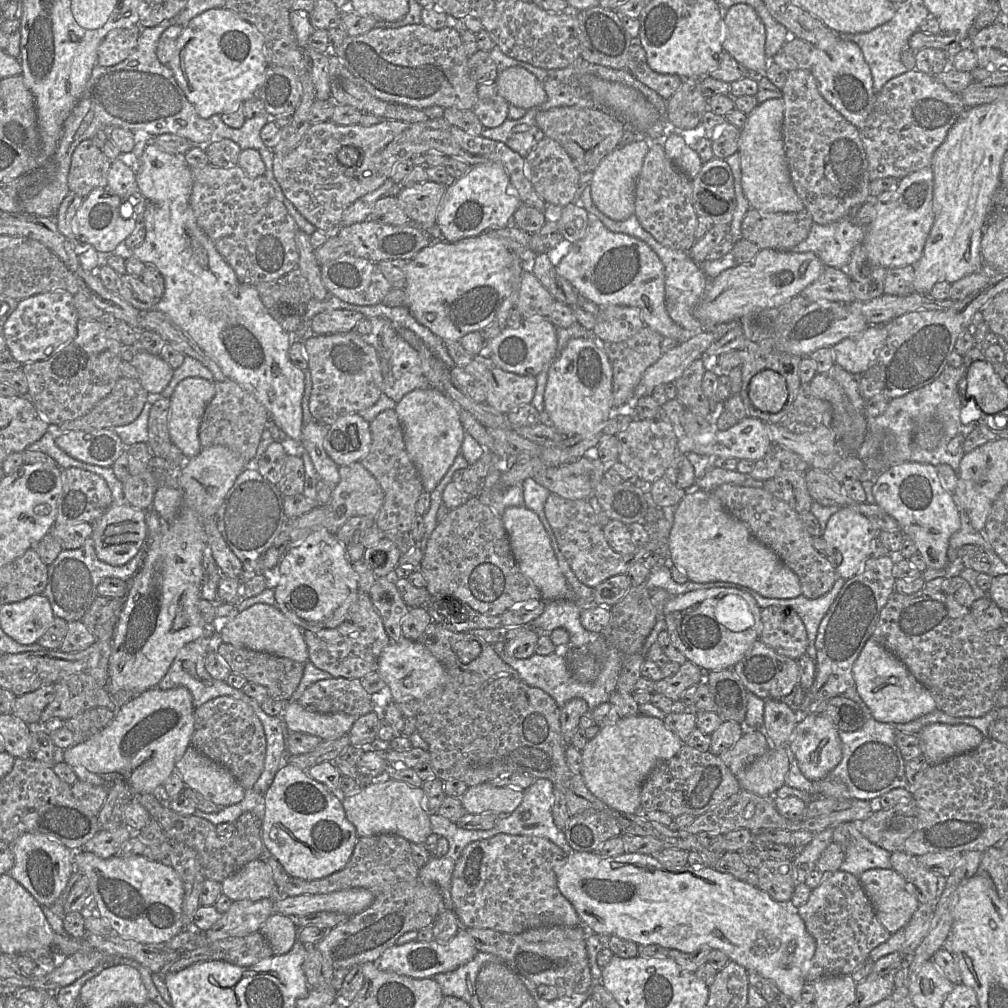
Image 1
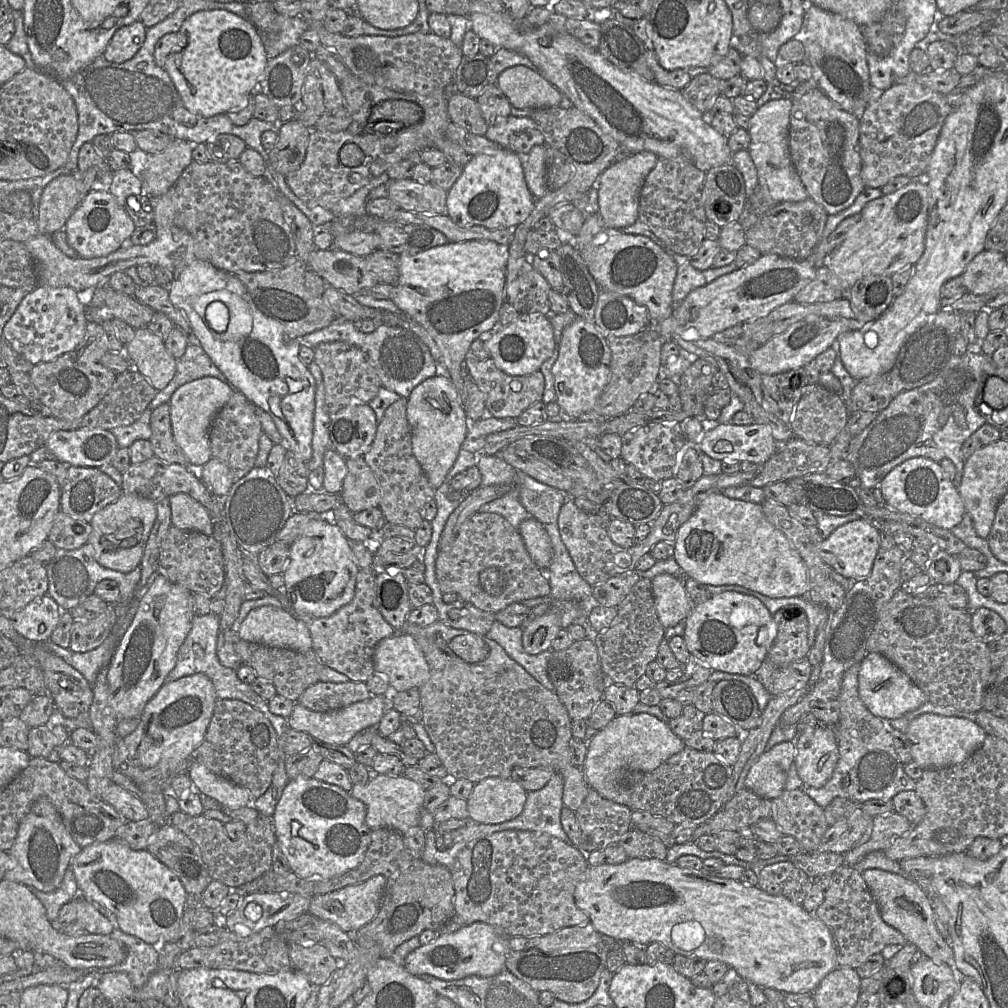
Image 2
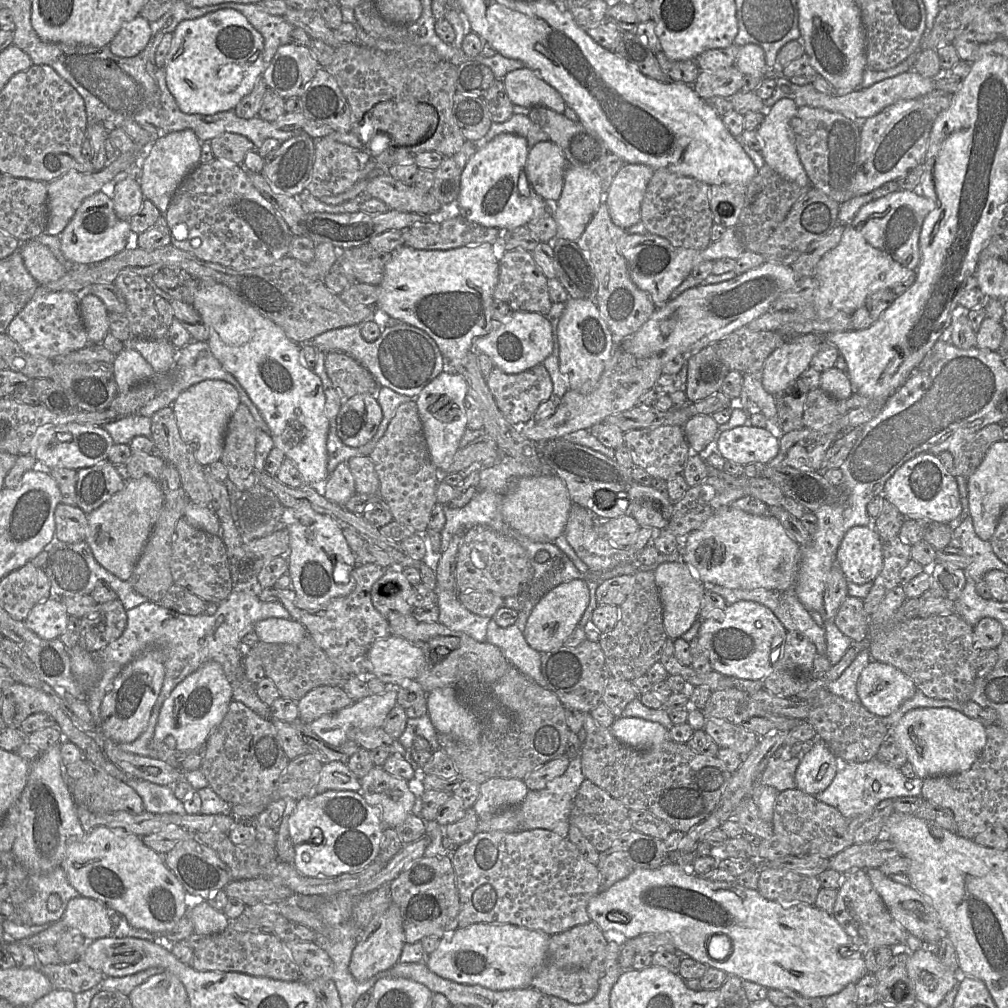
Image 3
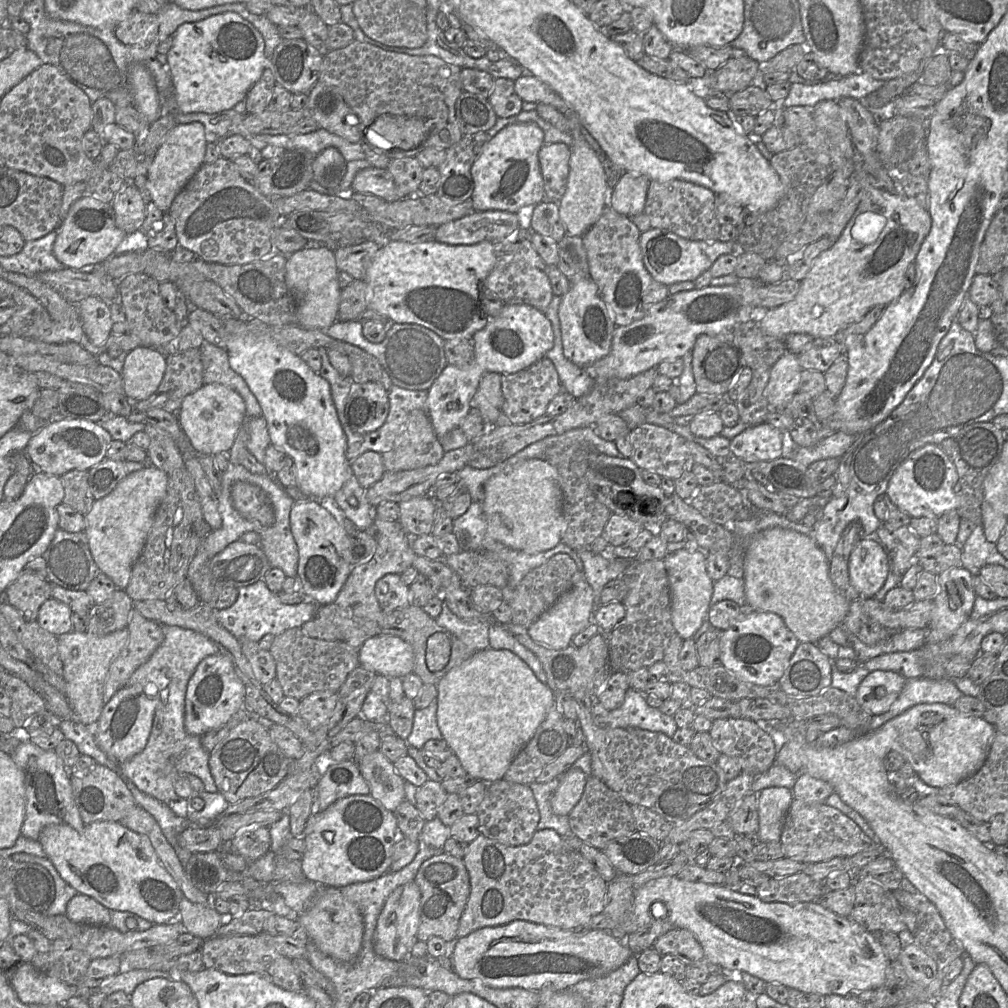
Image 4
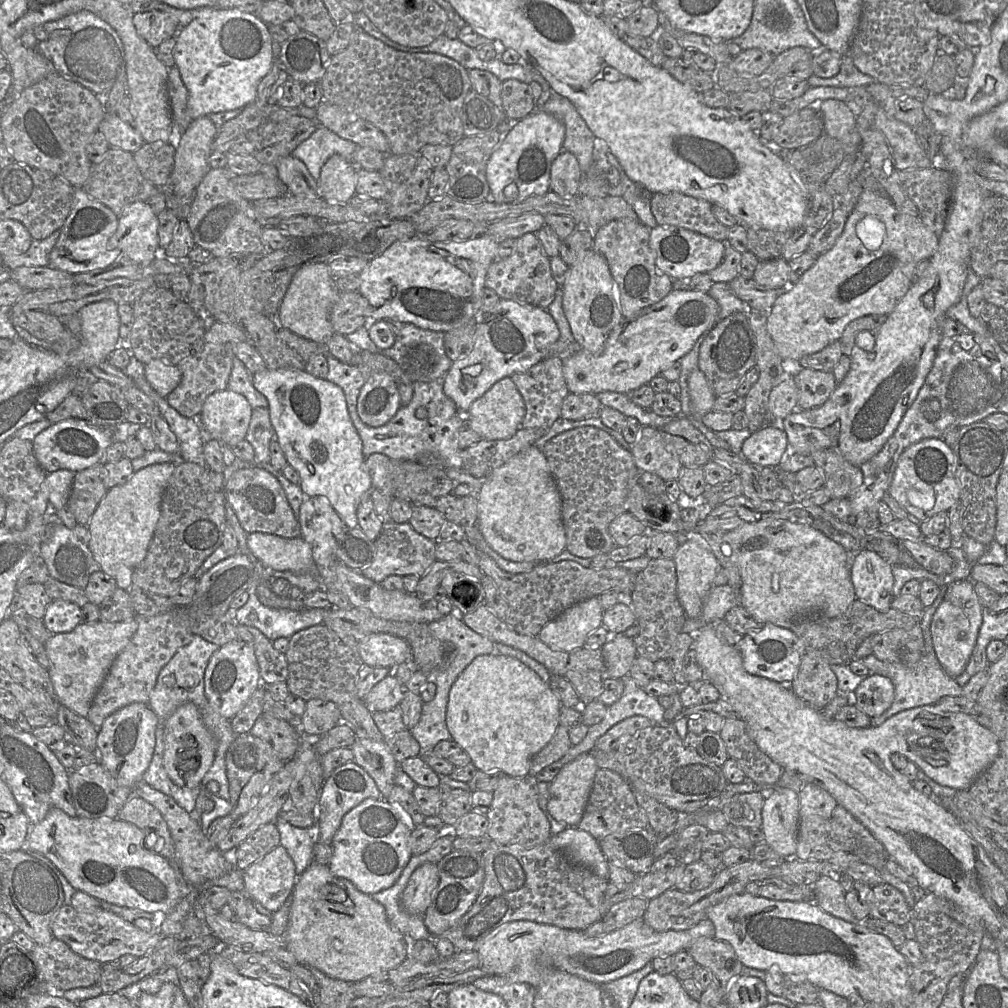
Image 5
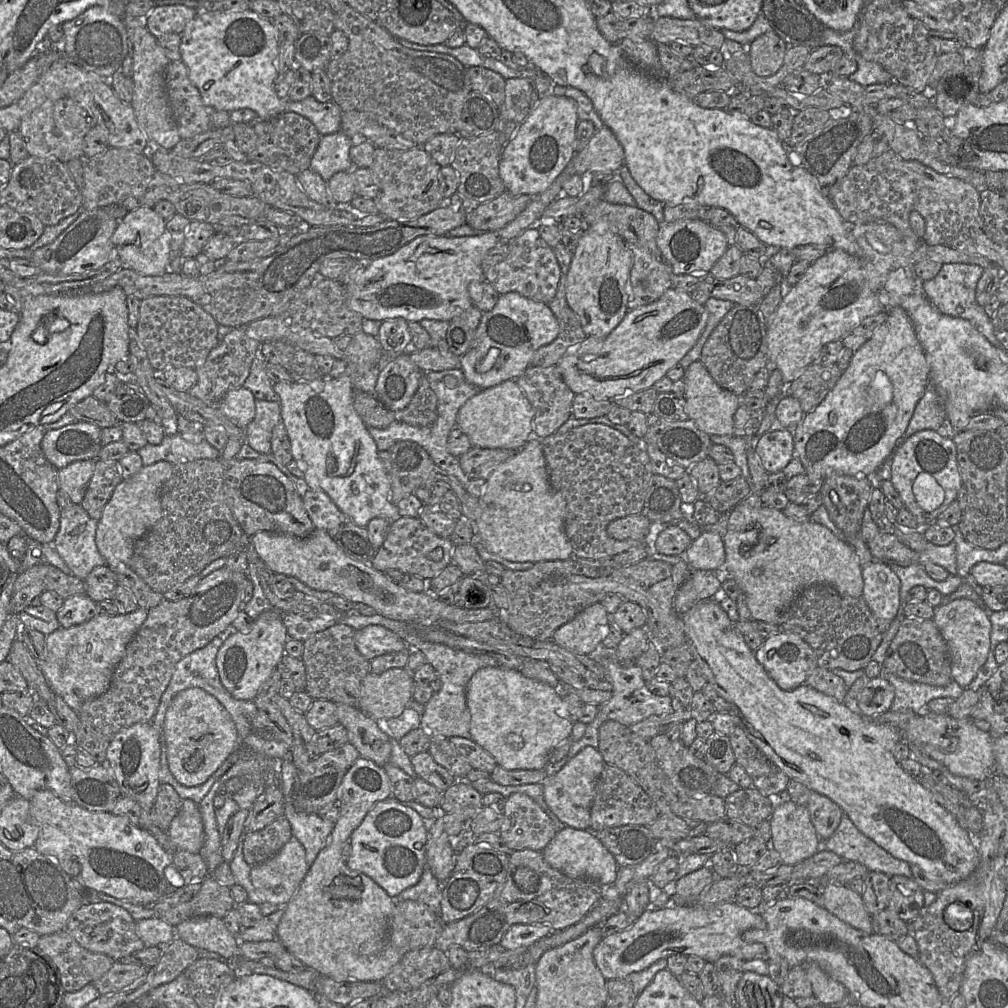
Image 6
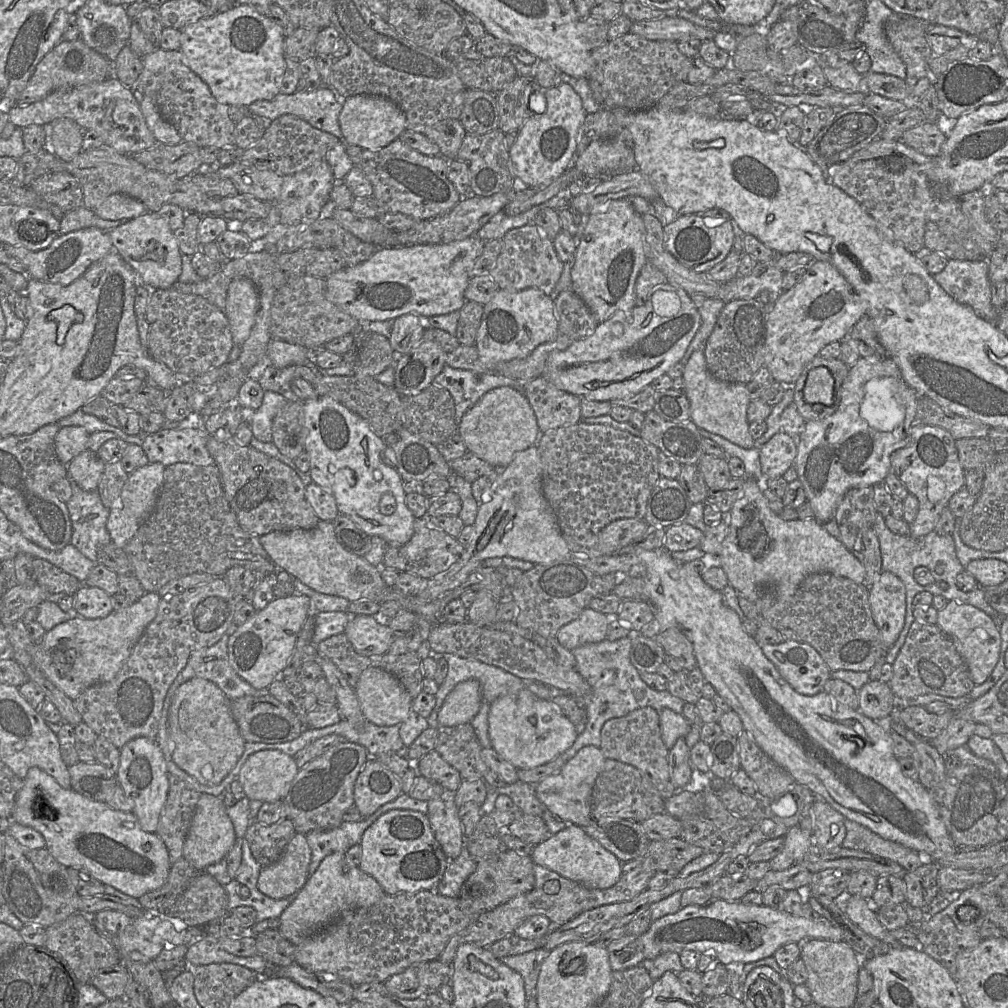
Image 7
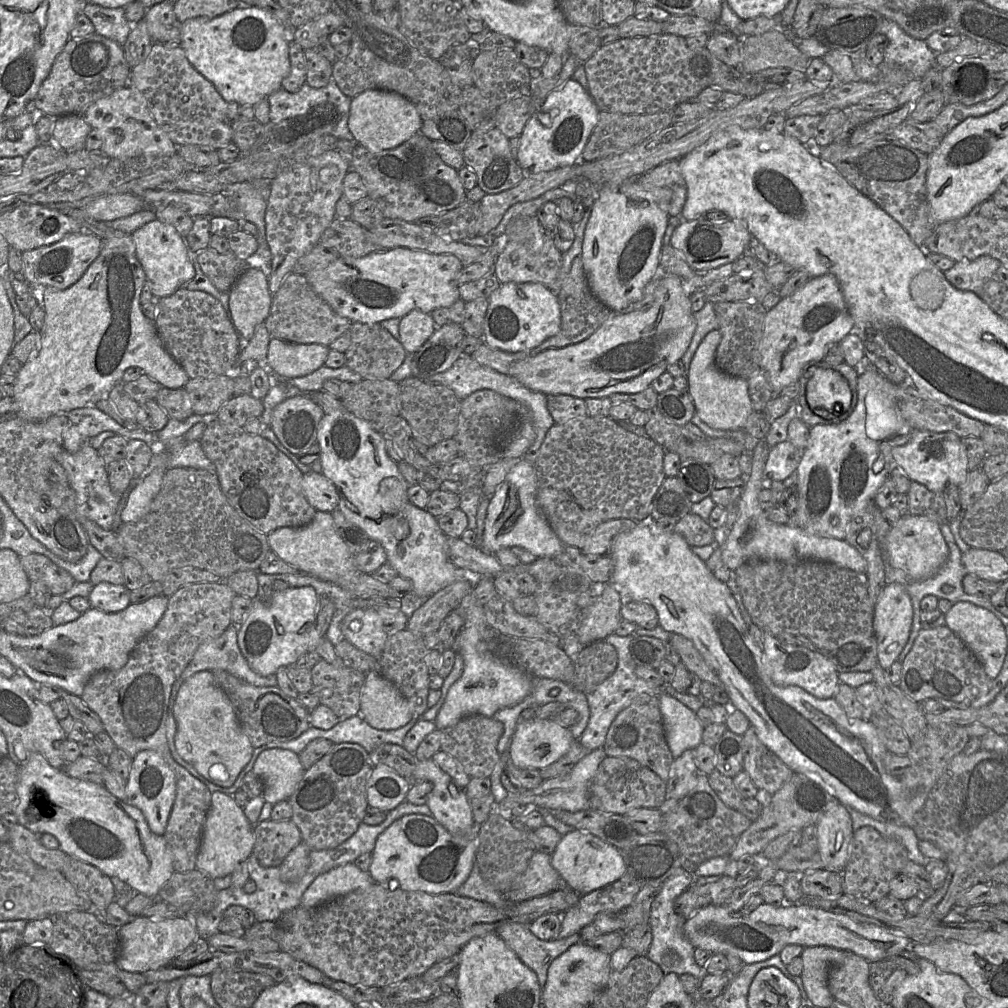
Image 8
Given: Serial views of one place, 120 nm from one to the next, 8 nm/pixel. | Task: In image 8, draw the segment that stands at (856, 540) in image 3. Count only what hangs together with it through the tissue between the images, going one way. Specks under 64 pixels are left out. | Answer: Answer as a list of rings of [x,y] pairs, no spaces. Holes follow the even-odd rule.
[[[887,583],[874,606],[873,627],[878,663],[887,670],[906,645],[912,628],[913,605],[900,583]]]

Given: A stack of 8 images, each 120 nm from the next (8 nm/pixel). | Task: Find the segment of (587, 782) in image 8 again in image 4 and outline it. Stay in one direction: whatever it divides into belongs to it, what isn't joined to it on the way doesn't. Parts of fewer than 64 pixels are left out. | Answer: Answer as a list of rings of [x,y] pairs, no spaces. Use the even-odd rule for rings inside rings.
[[[571,767],[560,778],[560,784],[551,798],[551,807],[555,814],[568,816],[580,801],[588,777],[581,769]]]

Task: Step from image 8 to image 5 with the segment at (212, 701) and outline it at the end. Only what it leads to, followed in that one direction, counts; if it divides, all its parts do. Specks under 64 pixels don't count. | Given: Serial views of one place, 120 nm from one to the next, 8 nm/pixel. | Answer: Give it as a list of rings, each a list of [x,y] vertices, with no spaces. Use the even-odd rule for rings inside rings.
[[[192,702],[179,706],[167,719],[164,729],[163,766],[171,781],[180,787],[199,786],[212,766],[215,754],[216,742],[206,728],[197,706]]]

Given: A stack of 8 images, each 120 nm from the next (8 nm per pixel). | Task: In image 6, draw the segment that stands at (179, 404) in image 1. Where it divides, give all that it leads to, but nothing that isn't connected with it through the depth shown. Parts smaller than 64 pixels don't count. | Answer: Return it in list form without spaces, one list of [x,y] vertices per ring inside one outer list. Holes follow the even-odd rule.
[[[246,388],[229,391],[217,403],[222,413],[239,428],[246,428],[254,419],[256,399]]]

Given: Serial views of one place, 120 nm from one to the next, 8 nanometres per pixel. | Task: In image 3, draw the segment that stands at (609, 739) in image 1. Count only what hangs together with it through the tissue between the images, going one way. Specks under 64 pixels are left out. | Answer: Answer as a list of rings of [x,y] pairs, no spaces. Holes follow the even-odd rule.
[[[618,717],[610,731],[621,743],[642,750],[670,740],[669,730],[663,725],[638,717]]]

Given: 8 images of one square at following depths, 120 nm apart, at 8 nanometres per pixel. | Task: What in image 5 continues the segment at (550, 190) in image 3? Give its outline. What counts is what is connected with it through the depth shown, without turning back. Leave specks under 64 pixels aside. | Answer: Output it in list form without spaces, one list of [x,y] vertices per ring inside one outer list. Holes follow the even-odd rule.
[[[569,151],[560,152],[550,169],[550,190],[561,197],[577,194],[582,171],[576,157]]]

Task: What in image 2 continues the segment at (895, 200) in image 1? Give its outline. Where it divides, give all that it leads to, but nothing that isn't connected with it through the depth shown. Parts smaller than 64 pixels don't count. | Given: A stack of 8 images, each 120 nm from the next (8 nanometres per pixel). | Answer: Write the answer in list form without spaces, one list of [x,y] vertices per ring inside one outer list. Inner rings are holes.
[[[920,178],[864,206],[860,220],[827,261],[827,267],[837,275],[845,290],[865,276],[892,276],[907,267],[914,267],[925,249],[929,202],[928,185]]]

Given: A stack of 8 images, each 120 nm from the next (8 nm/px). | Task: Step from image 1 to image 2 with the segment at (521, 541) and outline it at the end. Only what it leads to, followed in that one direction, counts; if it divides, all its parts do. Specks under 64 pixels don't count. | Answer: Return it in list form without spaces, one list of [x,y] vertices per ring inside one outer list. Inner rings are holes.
[[[529,517],[521,522],[518,531],[533,562],[546,571],[551,563],[552,547],[543,524],[534,517]]]

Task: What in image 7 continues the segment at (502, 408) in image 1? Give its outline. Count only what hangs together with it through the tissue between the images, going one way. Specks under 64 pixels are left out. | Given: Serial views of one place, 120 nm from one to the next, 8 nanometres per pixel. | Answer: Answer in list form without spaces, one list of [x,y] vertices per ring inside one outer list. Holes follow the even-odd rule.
[[[540,375],[523,386],[537,418],[541,433],[580,422],[581,399],[553,385],[544,375]]]

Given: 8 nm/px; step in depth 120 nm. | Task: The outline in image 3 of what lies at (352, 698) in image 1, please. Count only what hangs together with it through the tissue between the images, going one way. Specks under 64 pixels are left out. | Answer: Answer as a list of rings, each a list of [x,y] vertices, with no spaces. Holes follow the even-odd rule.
[[[319,686],[297,701],[299,720],[310,723],[323,715],[348,707],[353,702],[340,686]]]

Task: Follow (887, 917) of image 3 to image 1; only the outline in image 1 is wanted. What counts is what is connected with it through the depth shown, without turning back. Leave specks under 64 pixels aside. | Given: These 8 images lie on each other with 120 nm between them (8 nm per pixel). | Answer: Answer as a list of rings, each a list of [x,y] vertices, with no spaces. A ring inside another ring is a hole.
[[[836,870],[824,872],[820,885],[812,889],[808,901],[797,908],[806,929],[815,940],[813,957],[803,966],[806,983],[826,976],[851,975],[891,933],[880,923],[859,878]]]

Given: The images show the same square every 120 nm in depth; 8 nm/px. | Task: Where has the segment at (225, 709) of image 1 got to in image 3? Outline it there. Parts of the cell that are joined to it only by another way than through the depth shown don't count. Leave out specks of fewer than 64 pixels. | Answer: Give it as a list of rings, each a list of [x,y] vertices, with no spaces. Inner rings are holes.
[[[231,701],[221,723],[205,742],[206,753],[200,766],[209,787],[230,804],[251,804],[268,797],[285,771],[286,756],[271,719],[264,719],[239,701]]]

